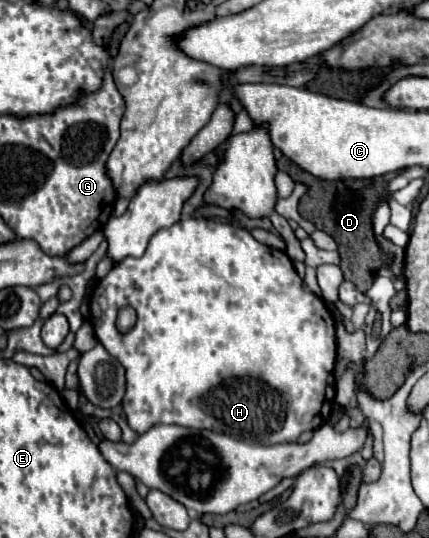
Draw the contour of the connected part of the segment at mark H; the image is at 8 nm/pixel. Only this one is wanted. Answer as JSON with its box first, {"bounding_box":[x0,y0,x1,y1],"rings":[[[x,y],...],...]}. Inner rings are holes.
{"bounding_box":[91,217,335,445],"rings":[[[183,217],[175,225],[157,231],[143,257],[125,257],[121,259],[99,283],[95,285],[93,297],[91,297],[91,325],[95,331],[95,337],[99,343],[123,363],[127,369],[127,393],[123,397],[123,411],[127,415],[127,423],[133,431],[139,435],[145,433],[149,427],[159,423],[175,423],[181,427],[191,429],[209,429],[223,435],[231,435],[233,439],[251,443],[251,445],[275,445],[275,443],[287,443],[297,441],[299,435],[307,429],[319,427],[319,401],[321,401],[321,423],[327,421],[333,399],[335,399],[335,321],[329,313],[327,305],[321,297],[313,295],[311,291],[305,291],[303,281],[299,279],[291,259],[287,253],[279,249],[271,249],[269,245],[259,243],[251,237],[251,233],[239,225],[221,223],[205,217]],[[125,305],[131,305],[137,311],[137,323],[135,327],[121,335],[115,329],[117,311]]]}

